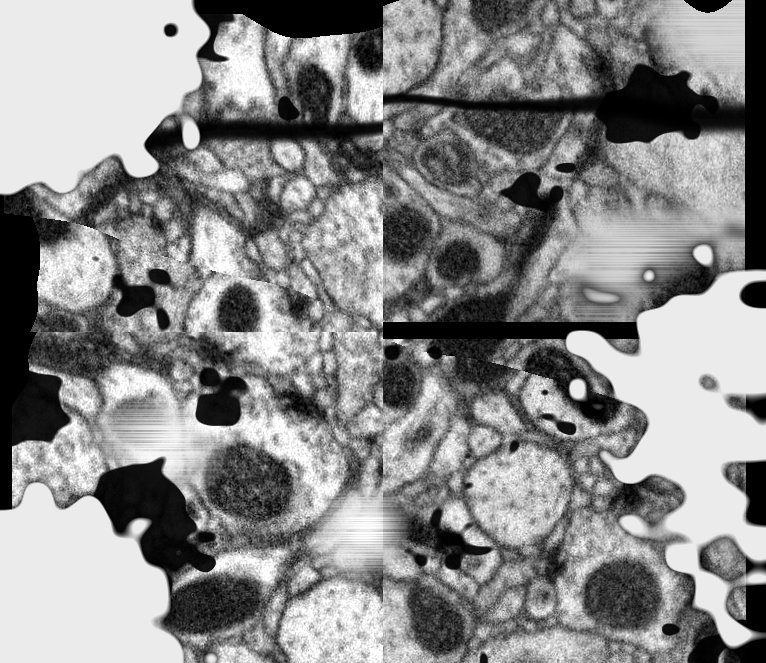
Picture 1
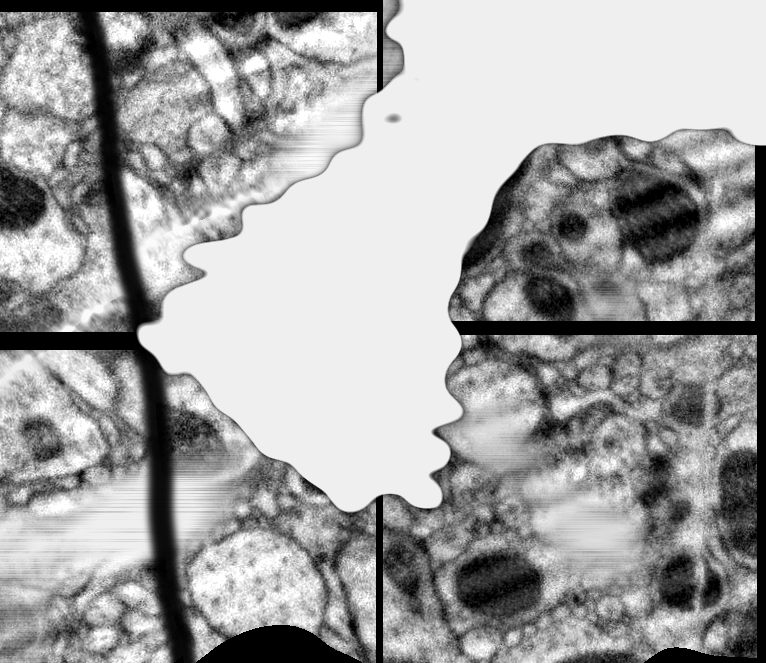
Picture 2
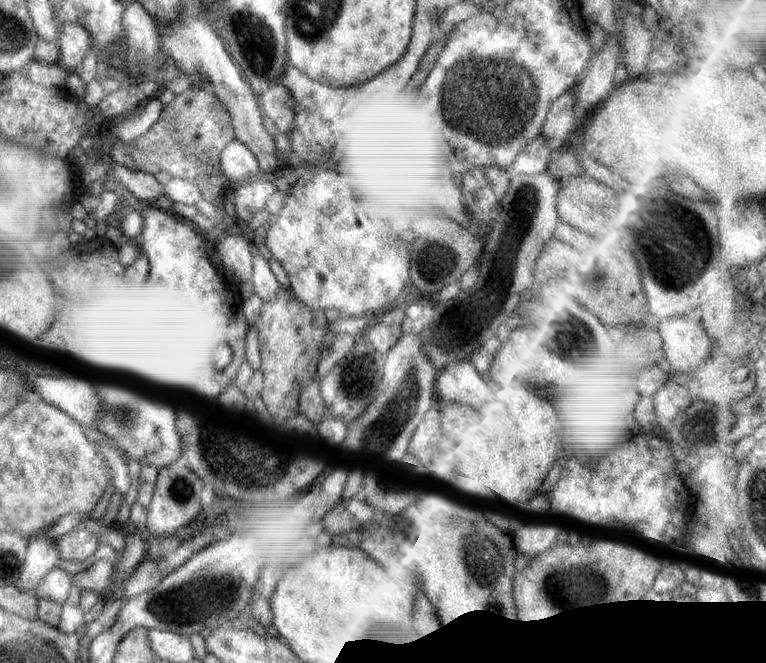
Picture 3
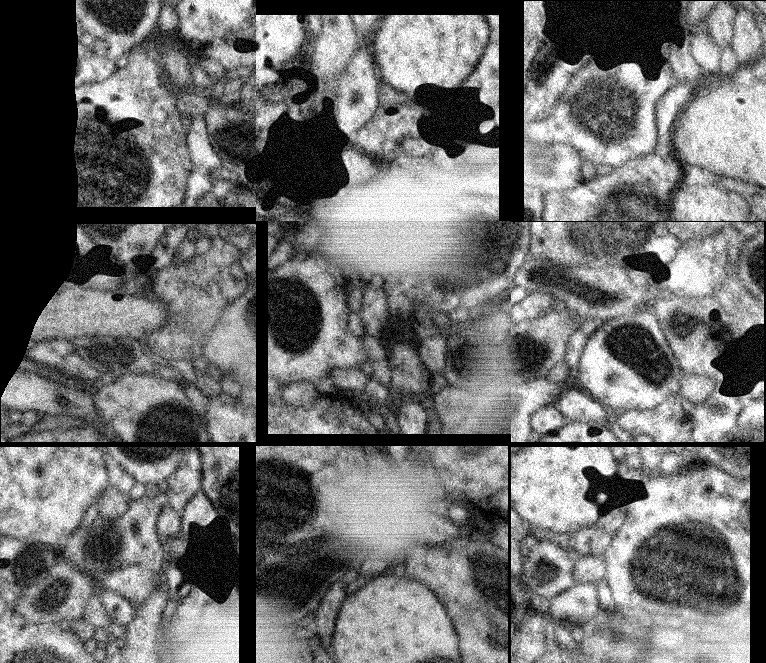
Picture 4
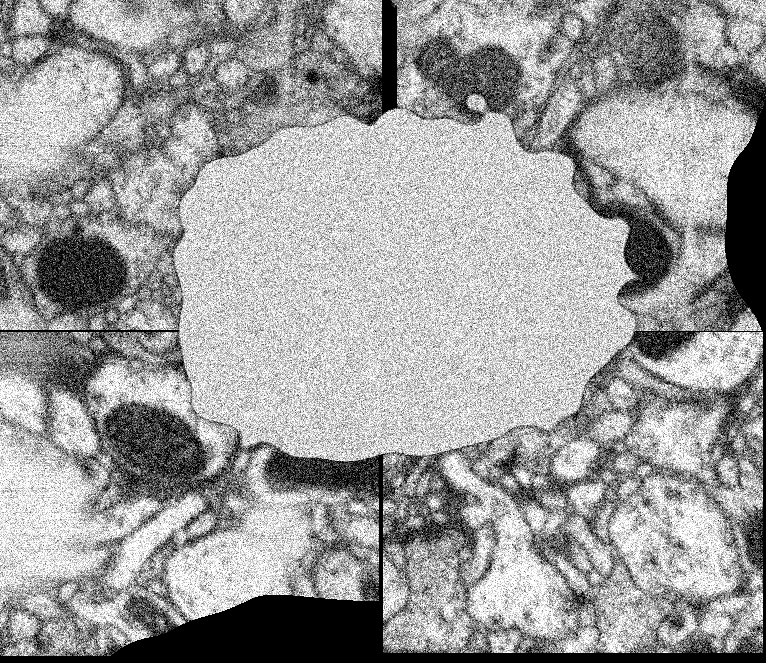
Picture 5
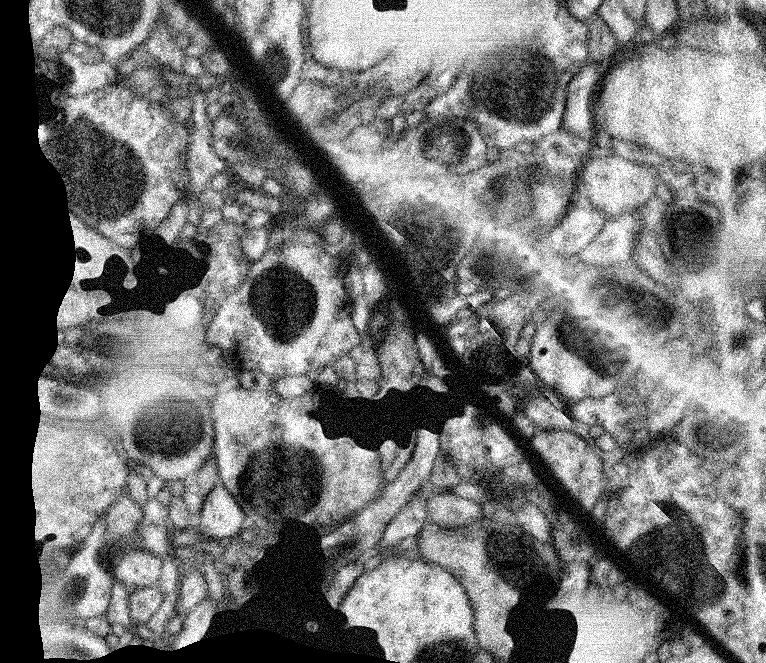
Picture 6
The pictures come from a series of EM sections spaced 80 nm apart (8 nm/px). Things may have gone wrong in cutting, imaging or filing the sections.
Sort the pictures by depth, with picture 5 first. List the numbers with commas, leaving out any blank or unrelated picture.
5, 2, 3, 1, 6, 4

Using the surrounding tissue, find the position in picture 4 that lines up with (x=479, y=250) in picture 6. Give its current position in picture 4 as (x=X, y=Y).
(x=532, y=259)

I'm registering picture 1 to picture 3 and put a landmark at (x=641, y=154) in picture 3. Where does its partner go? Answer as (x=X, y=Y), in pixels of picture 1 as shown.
(x=655, y=161)

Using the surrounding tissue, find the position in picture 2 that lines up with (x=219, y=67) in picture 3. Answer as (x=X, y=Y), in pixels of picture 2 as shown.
(x=199, y=37)

